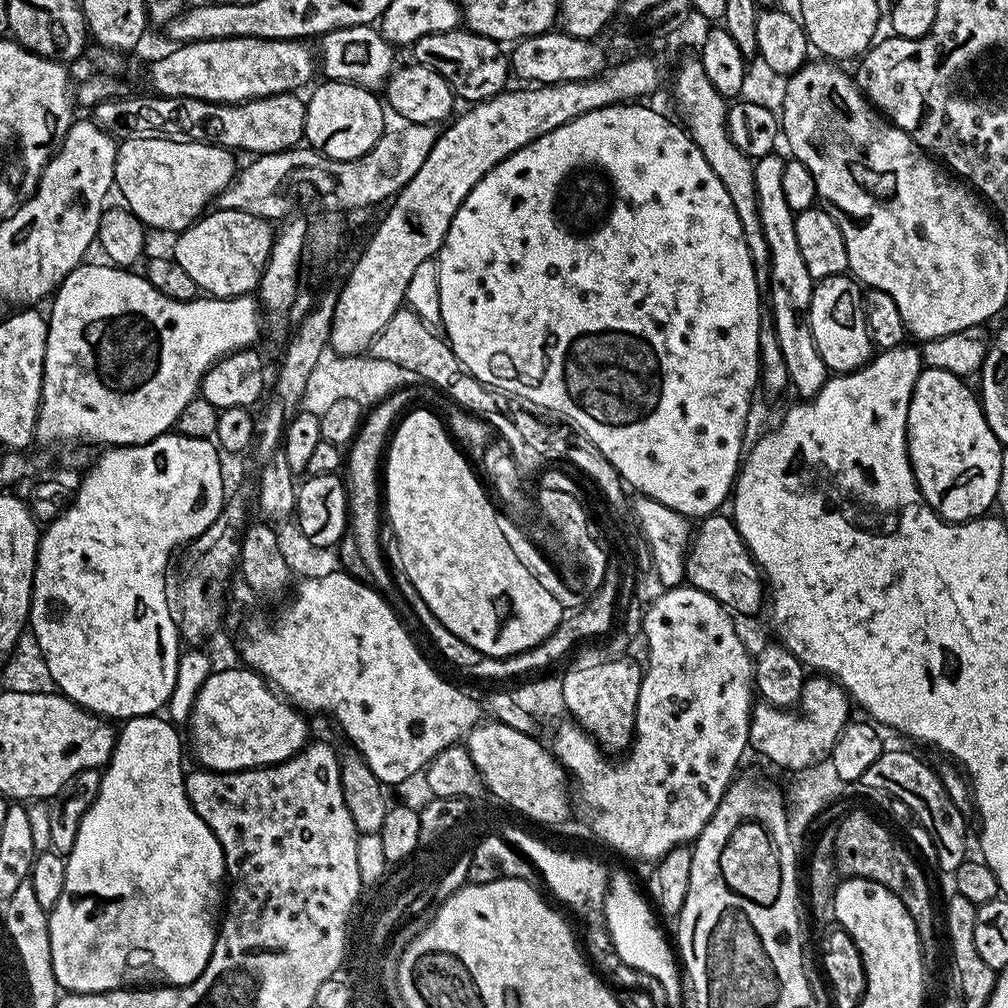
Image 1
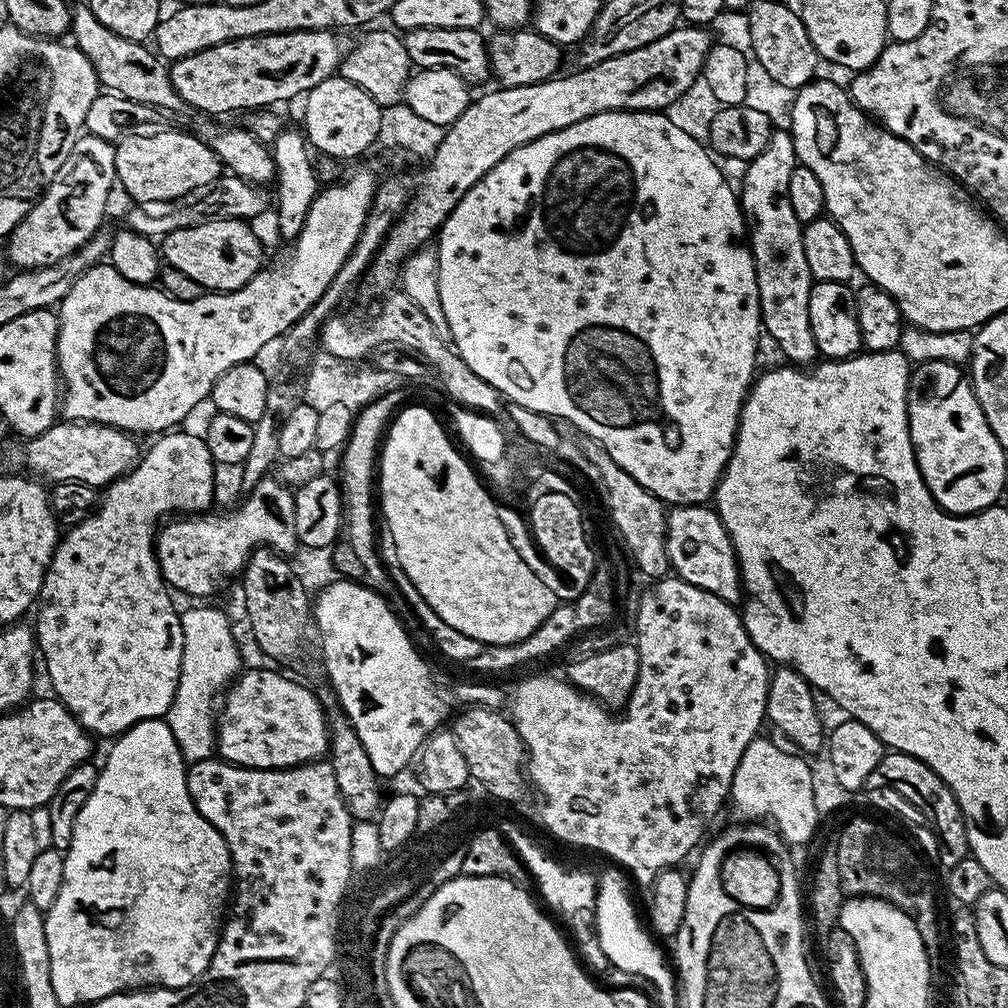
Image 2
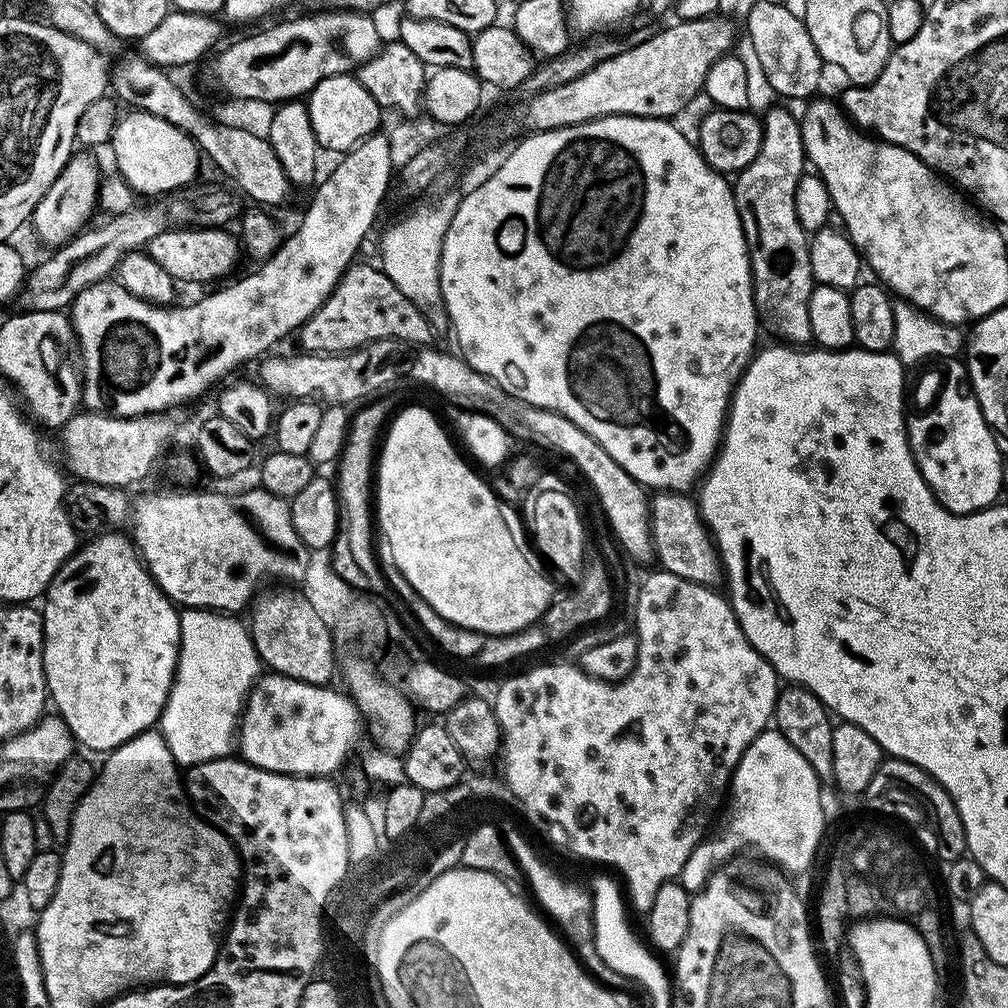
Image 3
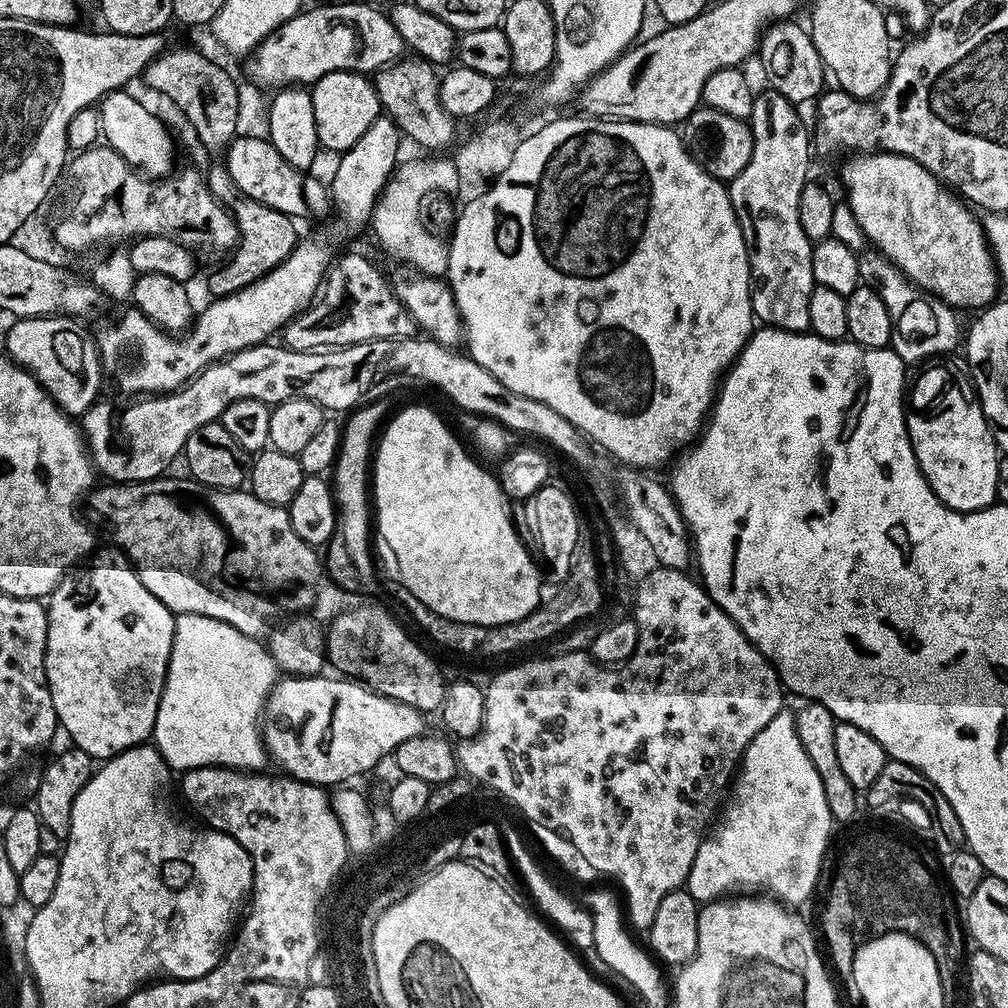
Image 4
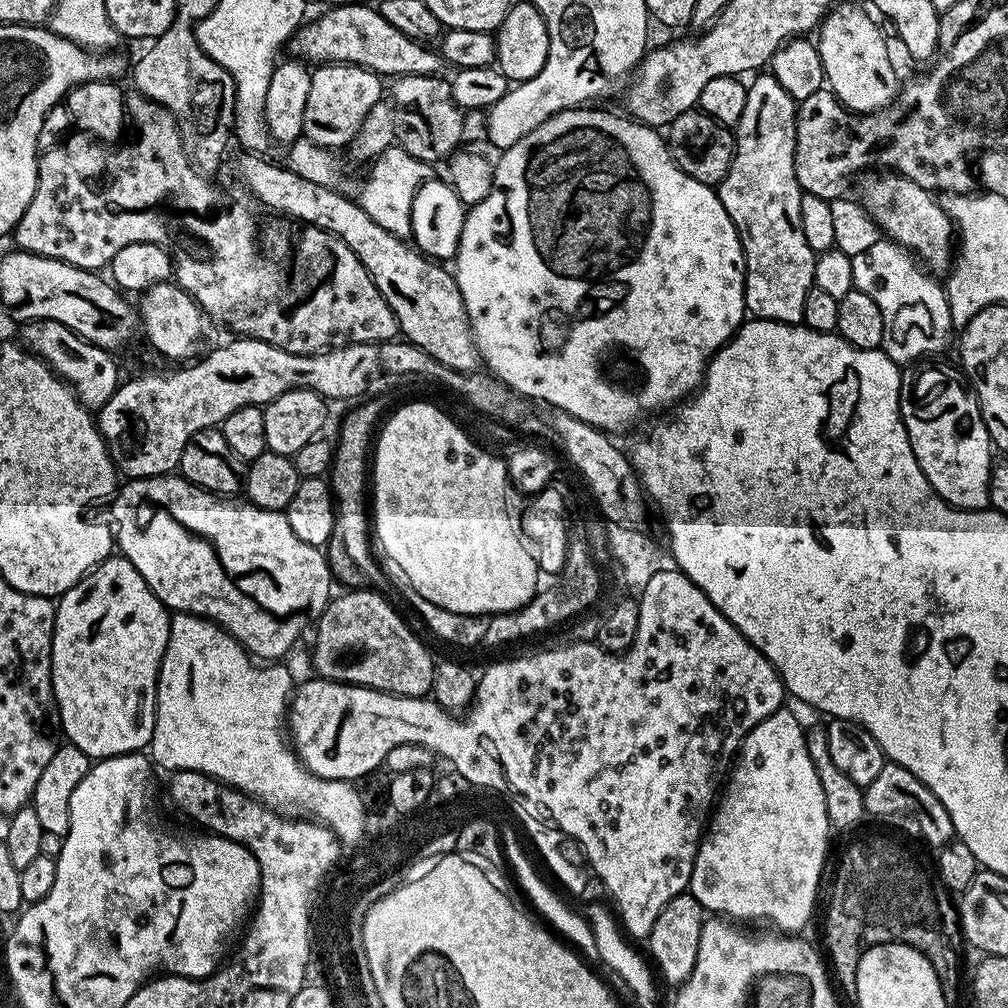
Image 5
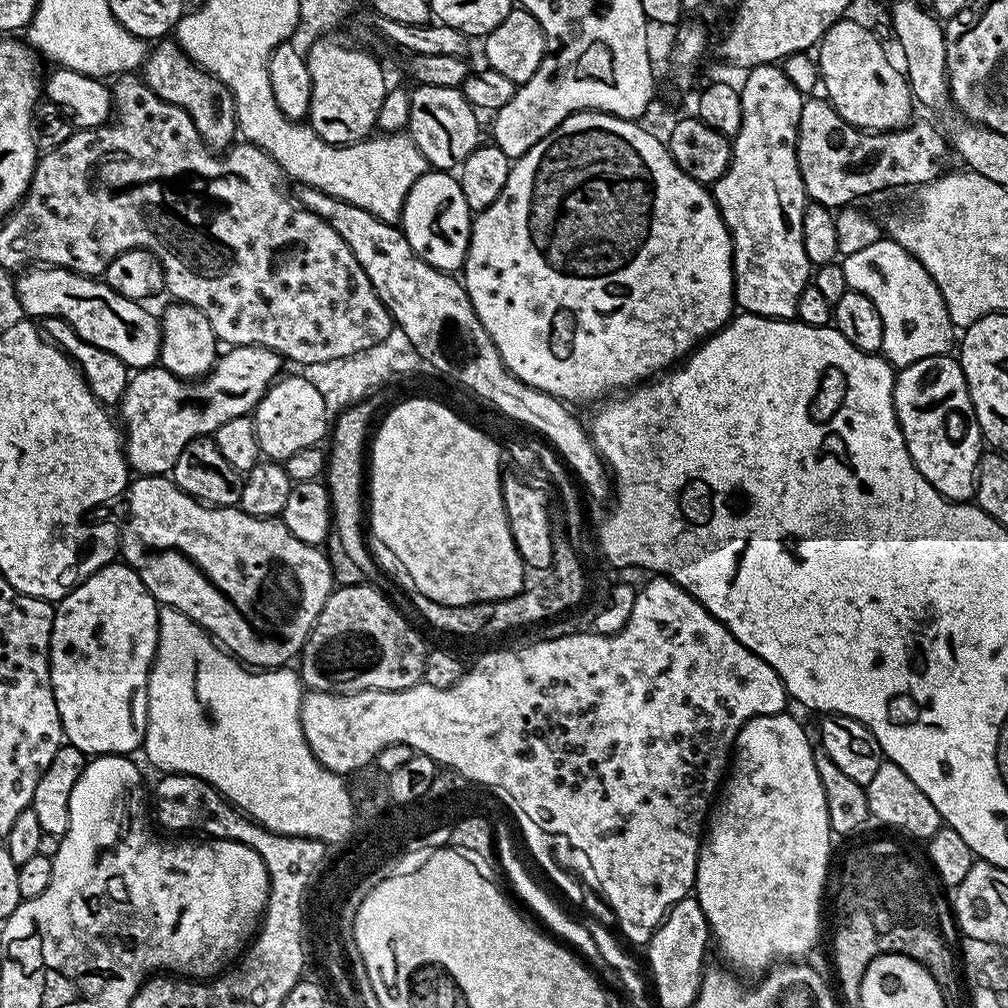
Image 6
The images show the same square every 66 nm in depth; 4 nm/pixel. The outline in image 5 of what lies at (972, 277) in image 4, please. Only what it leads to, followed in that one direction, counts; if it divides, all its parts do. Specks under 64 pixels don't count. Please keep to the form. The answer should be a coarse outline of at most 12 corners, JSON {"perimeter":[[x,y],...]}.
{"perimeter":[[888,170],[862,203],[881,233],[947,271],[954,223],[916,180]]}

